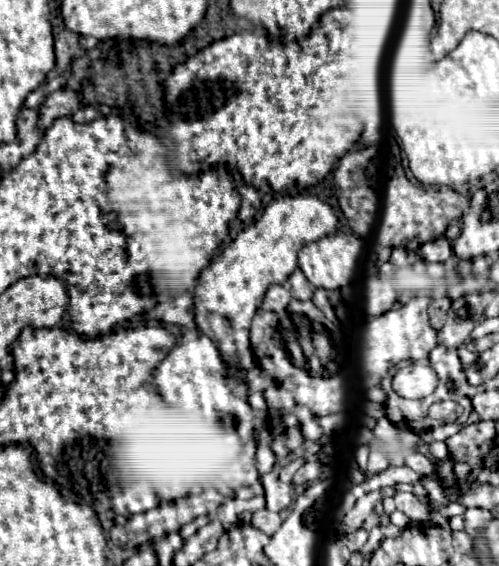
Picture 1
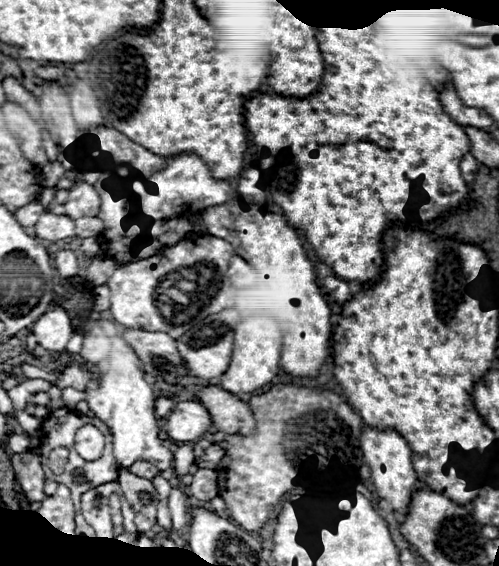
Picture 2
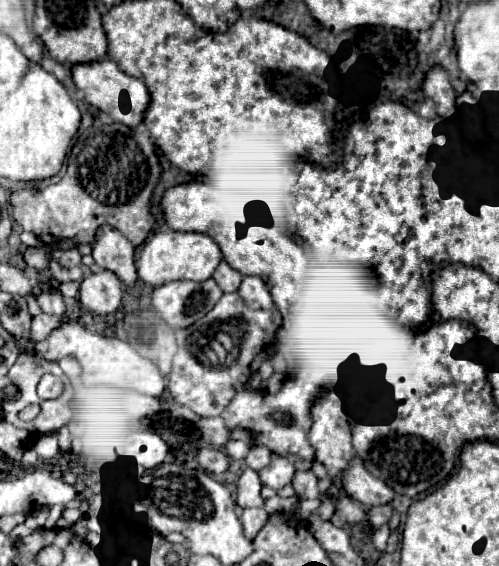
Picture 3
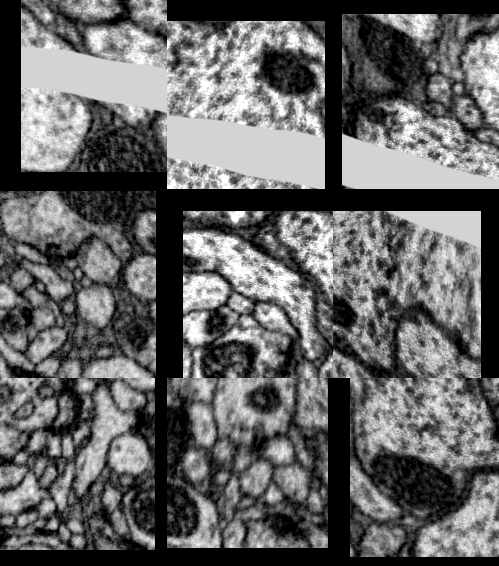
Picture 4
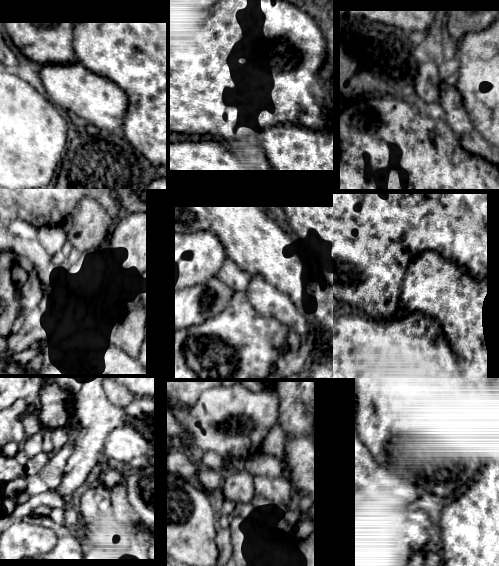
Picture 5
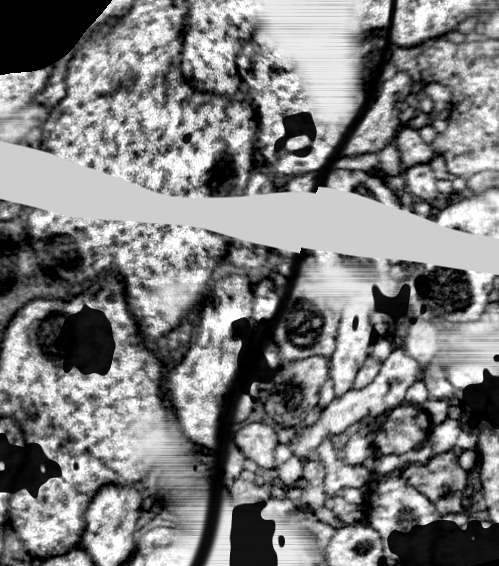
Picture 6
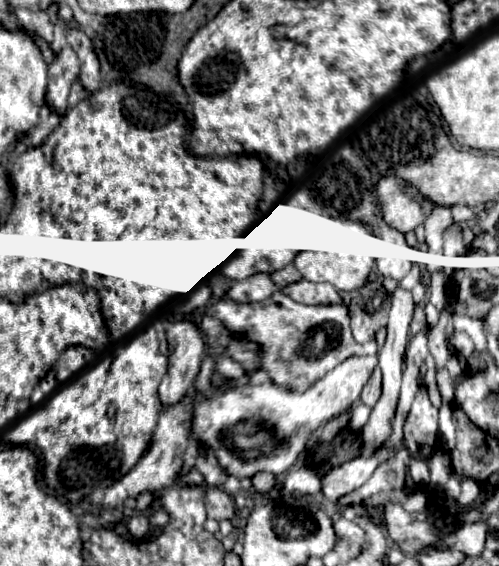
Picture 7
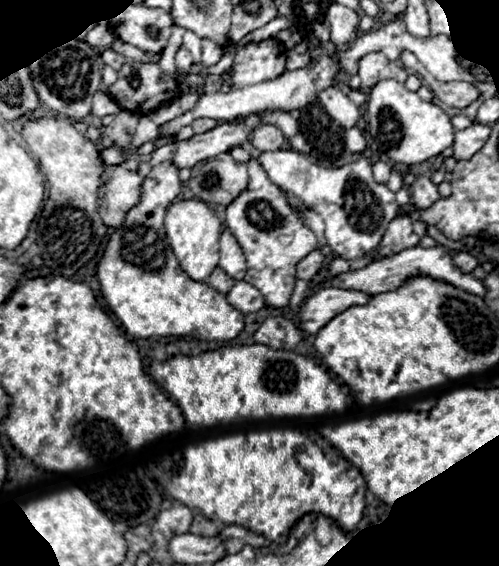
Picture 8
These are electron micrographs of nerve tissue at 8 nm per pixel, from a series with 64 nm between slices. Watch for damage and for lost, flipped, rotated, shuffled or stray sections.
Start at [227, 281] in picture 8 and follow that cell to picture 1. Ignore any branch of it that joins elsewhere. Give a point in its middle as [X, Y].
[300, 287]

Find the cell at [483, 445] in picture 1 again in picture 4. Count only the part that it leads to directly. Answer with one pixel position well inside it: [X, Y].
[2, 439]

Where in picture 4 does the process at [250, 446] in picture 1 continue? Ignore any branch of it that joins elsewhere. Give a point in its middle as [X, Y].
[257, 479]

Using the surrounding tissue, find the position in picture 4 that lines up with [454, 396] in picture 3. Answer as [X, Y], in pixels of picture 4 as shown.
[463, 432]

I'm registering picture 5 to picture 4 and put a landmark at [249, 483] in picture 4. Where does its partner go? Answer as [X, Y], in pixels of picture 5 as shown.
[239, 488]

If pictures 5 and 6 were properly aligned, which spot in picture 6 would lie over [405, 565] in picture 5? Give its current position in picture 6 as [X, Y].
[472, 48]

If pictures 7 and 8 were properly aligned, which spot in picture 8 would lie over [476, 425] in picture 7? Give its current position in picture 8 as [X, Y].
[234, 16]

